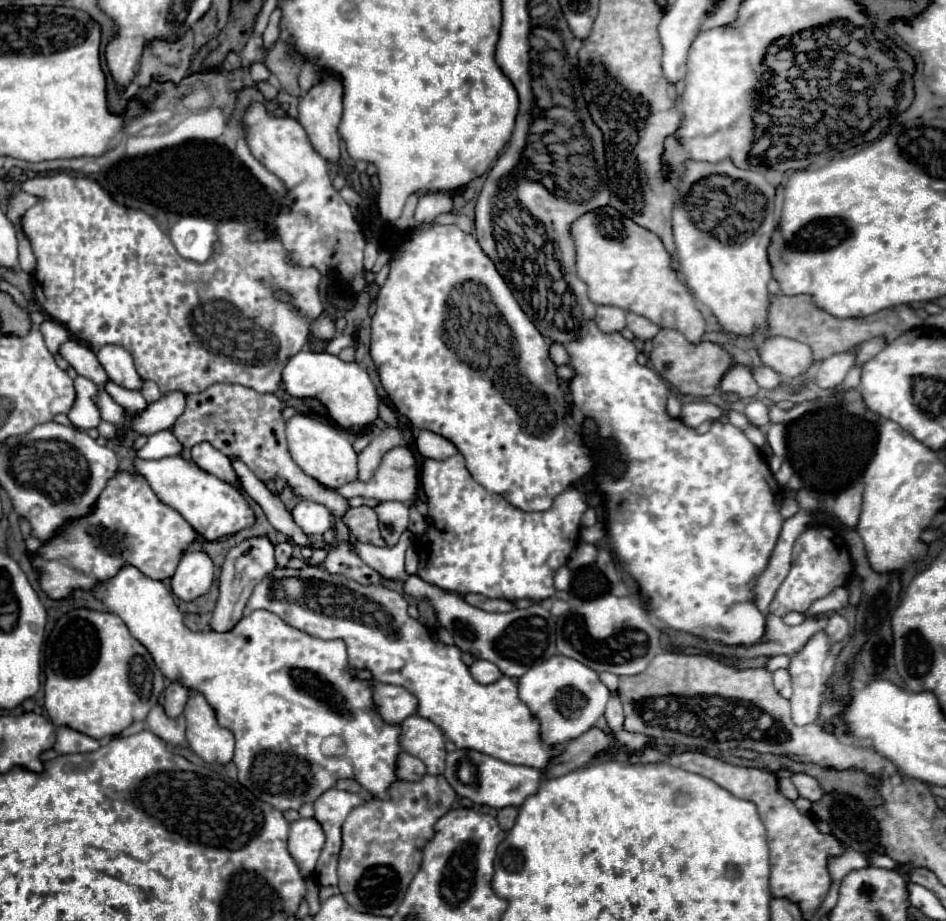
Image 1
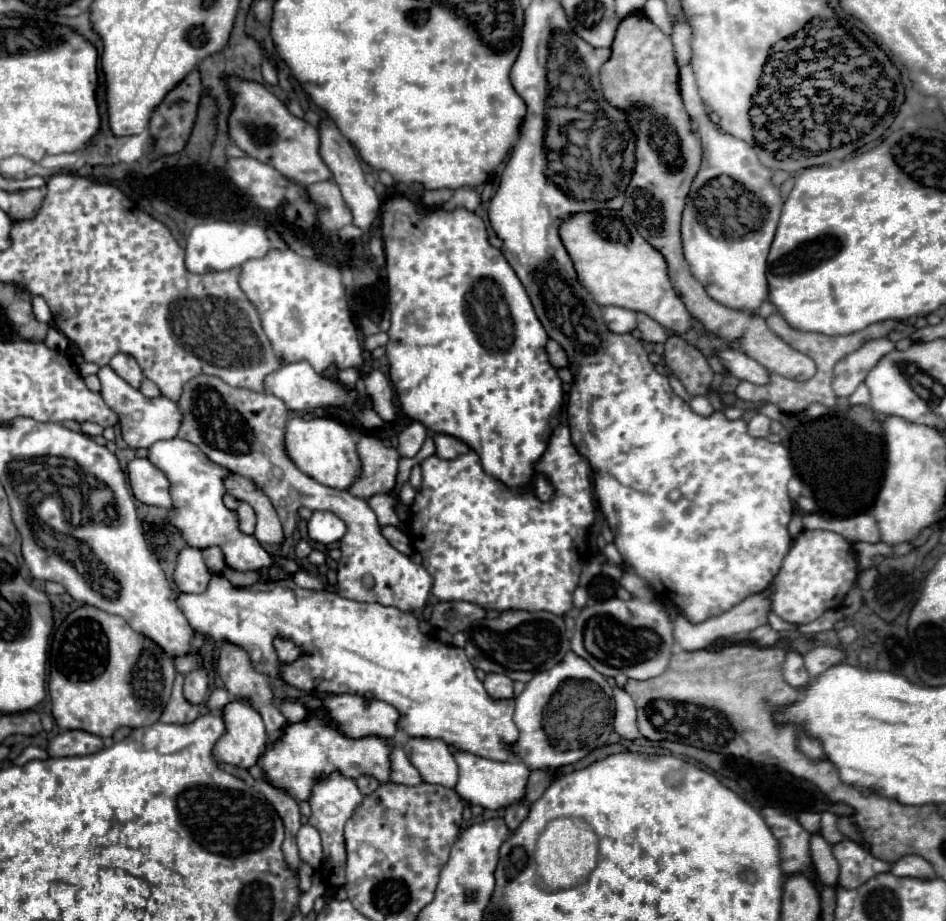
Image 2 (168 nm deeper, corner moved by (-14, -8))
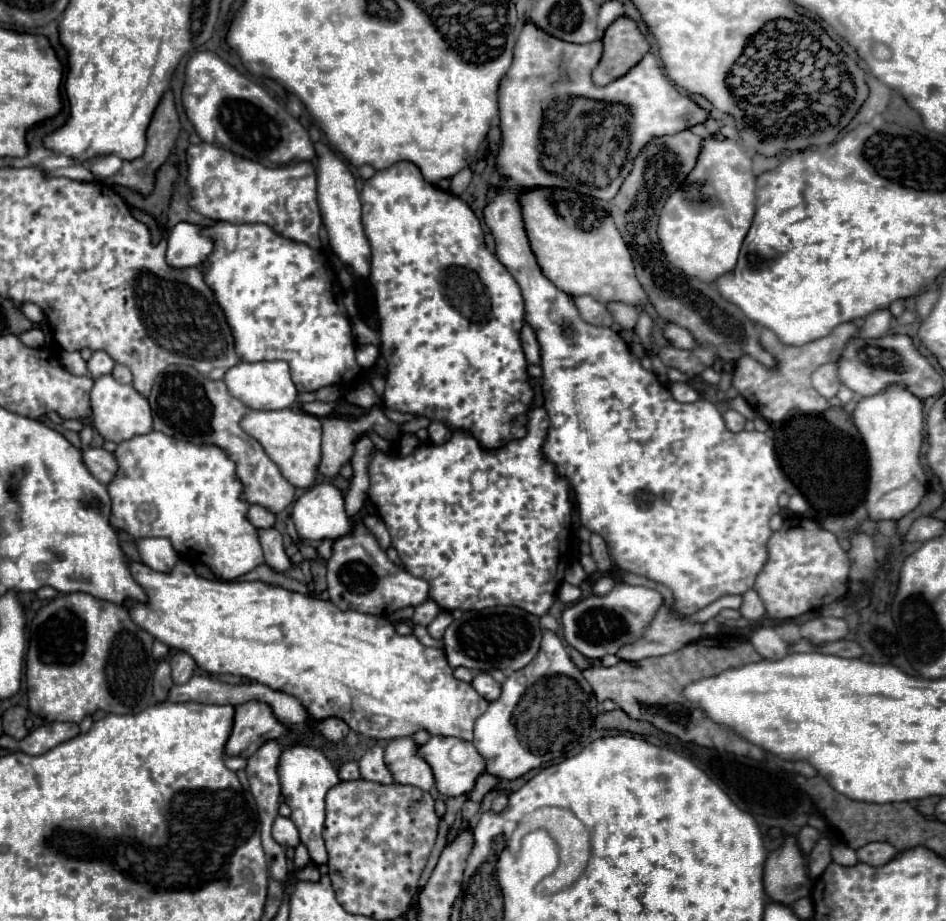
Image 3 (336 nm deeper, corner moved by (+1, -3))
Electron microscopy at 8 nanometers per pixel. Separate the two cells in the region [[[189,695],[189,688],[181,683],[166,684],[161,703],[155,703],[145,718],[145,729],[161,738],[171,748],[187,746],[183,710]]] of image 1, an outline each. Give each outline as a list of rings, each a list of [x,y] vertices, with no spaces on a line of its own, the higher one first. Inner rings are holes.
[[[168,683],[163,692],[160,705],[162,705],[165,714],[170,719],[179,718],[179,715],[183,715],[189,695],[189,688],[185,688],[181,683]]]
[[[155,703],[155,706],[151,707],[150,713],[147,714],[144,724],[145,729],[161,738],[169,747],[187,746],[184,715],[179,715],[179,718],[170,719],[165,714],[162,705]]]

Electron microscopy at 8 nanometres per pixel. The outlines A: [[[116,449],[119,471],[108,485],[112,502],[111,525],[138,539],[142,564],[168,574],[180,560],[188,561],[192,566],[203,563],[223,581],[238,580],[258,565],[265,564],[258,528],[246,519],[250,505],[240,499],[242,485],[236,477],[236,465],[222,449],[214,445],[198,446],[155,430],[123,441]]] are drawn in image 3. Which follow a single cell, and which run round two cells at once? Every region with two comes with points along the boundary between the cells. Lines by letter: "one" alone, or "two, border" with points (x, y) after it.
A: two, border (138, 539), (151, 536), (165, 537), (171, 542), (180, 559)

